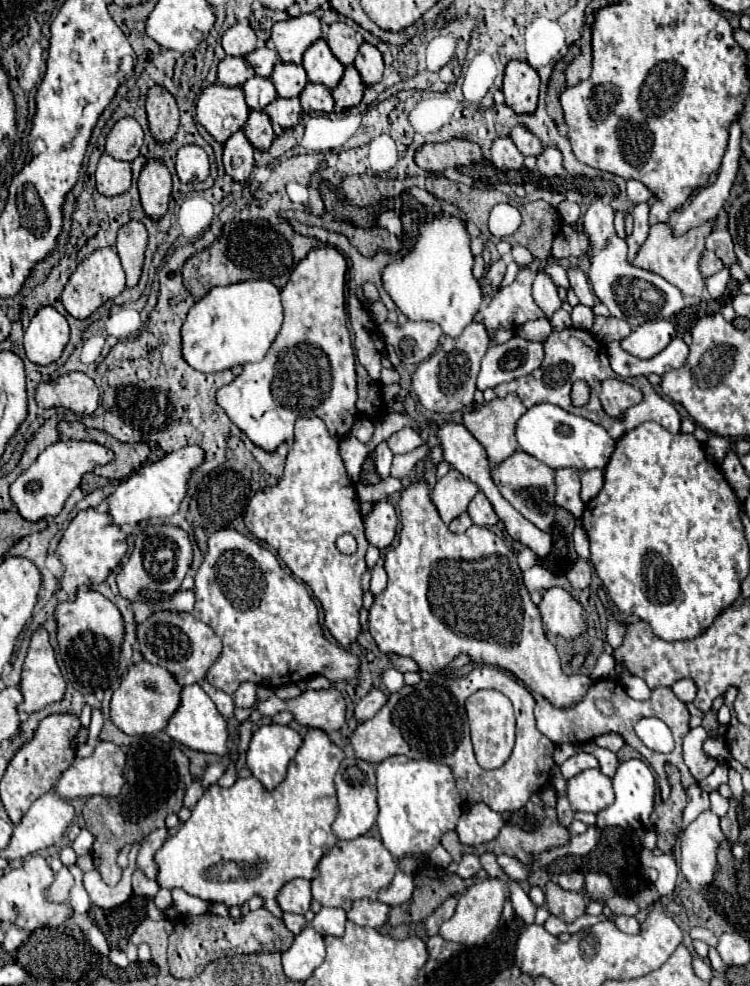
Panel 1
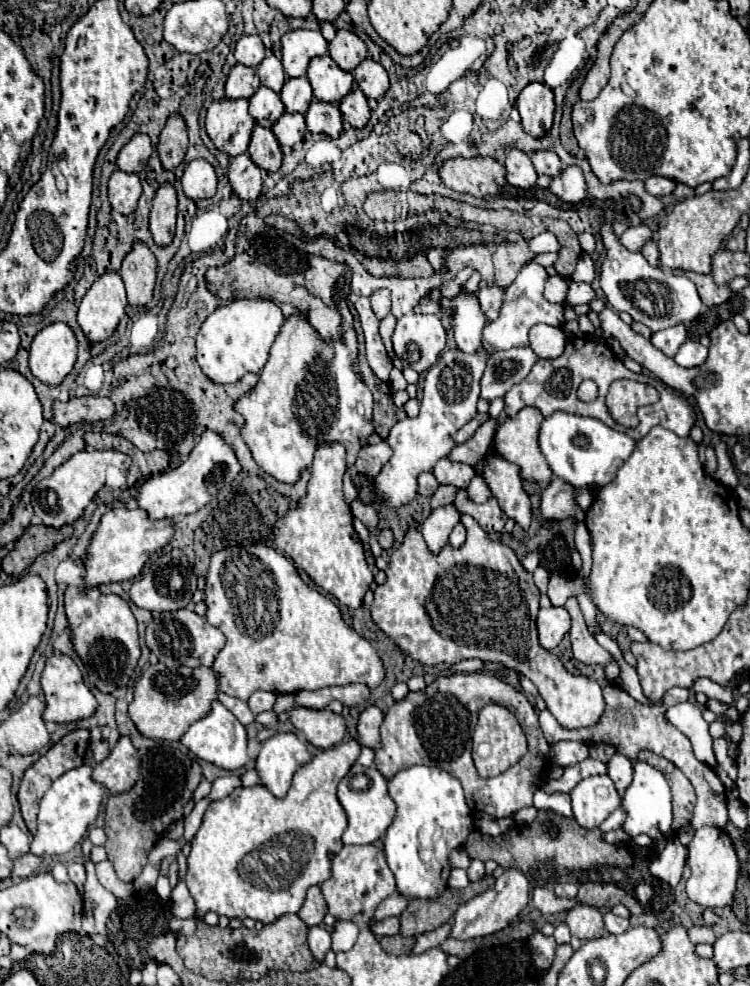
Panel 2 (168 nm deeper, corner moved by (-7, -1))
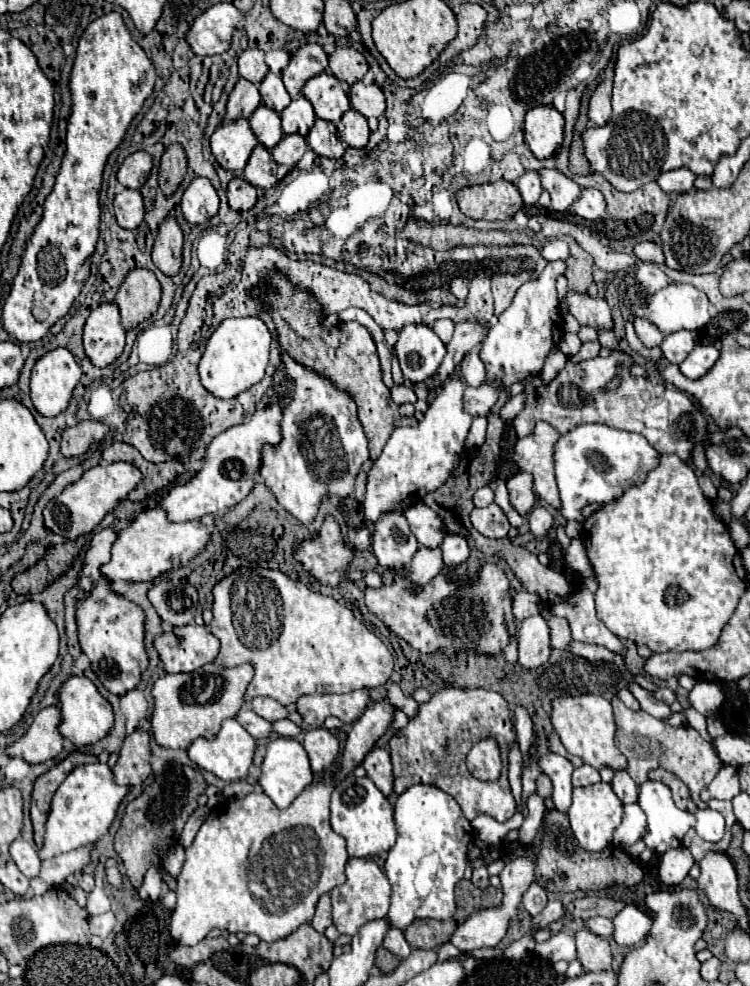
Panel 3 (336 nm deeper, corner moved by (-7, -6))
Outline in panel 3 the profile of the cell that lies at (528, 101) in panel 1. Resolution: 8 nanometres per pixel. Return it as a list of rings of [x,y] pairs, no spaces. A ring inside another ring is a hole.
[[[550,105],[532,107],[524,119],[524,137],[538,159],[556,153],[564,137],[564,117]]]

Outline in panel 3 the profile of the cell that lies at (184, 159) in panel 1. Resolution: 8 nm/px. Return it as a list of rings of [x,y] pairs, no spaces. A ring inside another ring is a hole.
[[[196,177],[182,195],[182,213],[188,223],[204,223],[218,211],[218,193],[206,177]]]

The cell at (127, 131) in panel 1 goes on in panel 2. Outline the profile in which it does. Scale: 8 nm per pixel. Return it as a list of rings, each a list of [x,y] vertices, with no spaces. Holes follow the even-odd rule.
[[[136,134],[118,154],[118,168],[128,174],[138,174],[152,154],[152,144],[146,134]]]

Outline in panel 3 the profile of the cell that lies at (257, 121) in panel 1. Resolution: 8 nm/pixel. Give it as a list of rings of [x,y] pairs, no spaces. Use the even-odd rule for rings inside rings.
[[[258,143],[244,169],[244,179],[248,183],[252,183],[254,187],[272,189],[278,183],[276,167],[278,165],[274,163],[274,159],[270,159],[270,151],[266,147],[262,147],[262,143]]]

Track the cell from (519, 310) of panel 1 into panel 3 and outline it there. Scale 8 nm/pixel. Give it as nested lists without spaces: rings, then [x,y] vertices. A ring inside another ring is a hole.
[[[564,261],[548,263],[538,277],[518,287],[512,305],[498,317],[494,325],[490,325],[480,349],[480,359],[486,365],[488,379],[500,379],[504,387],[510,387],[530,373],[540,373],[546,353],[558,347],[564,331],[564,321],[558,311],[556,295],[556,277],[564,271]]]

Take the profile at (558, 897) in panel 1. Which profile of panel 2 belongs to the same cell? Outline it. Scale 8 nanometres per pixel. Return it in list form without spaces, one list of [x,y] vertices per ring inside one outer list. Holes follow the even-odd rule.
[[[574,906],[566,912],[566,924],[572,932],[572,936],[580,940],[594,940],[606,936],[606,928],[602,922],[602,912],[592,906]]]

